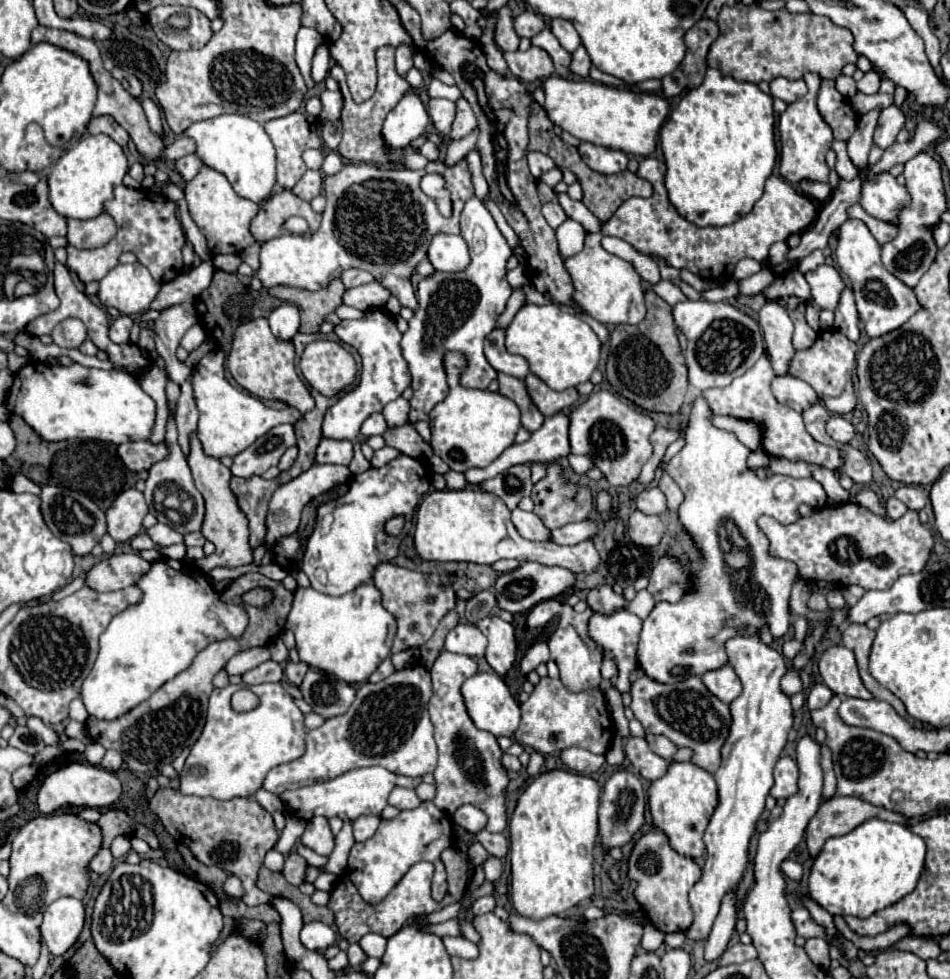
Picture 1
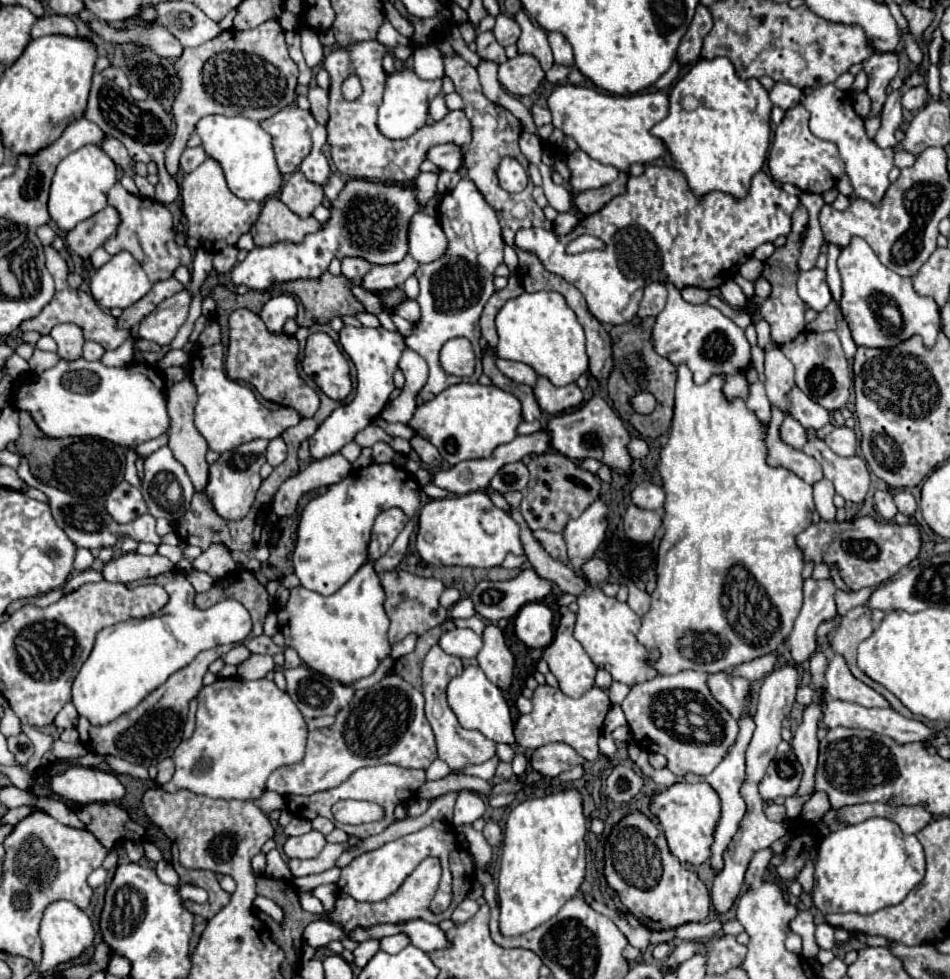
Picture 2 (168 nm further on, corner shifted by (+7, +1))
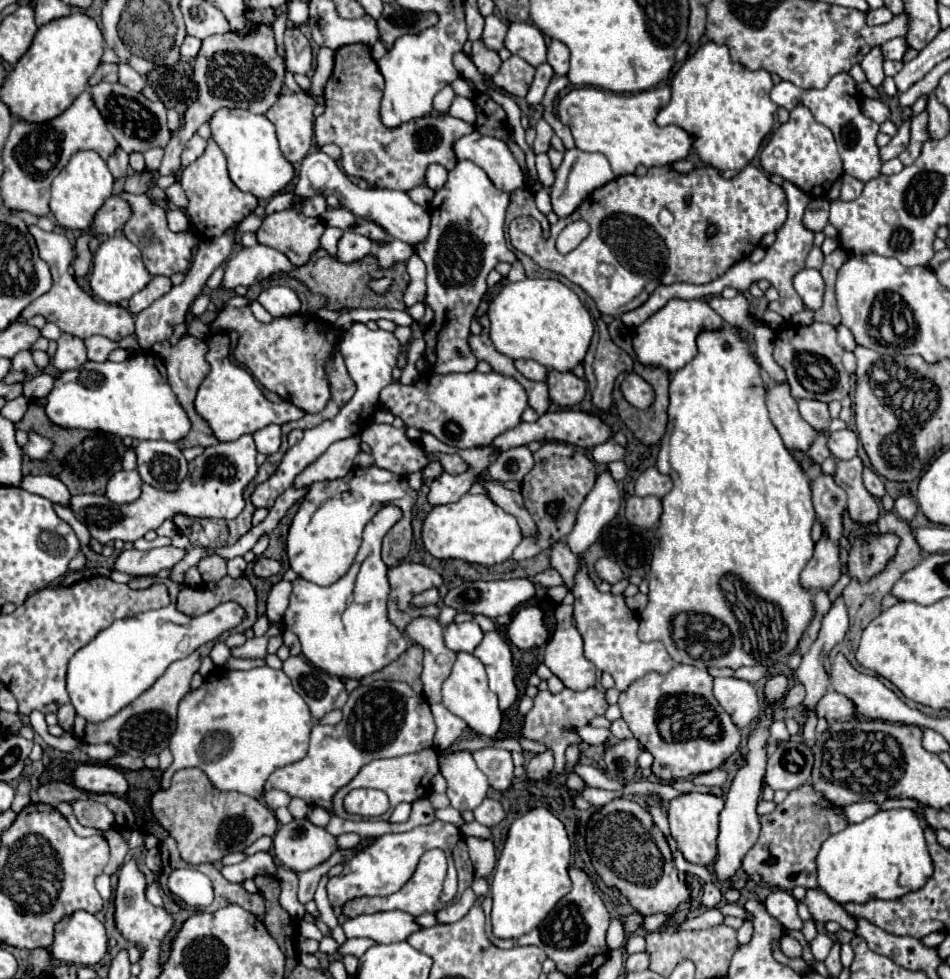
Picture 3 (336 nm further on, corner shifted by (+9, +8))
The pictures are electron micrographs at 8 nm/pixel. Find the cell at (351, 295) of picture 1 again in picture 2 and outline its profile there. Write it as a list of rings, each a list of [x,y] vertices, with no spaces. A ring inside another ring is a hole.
[[[406,255],[402,261],[392,263],[392,265],[374,265],[366,277],[362,279],[362,287],[368,291],[378,291],[378,289],[394,289],[402,287],[404,281],[418,269],[418,263]]]

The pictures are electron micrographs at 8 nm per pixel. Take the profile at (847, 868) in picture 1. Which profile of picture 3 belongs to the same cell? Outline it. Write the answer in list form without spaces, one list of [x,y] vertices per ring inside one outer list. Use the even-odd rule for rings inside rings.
[[[880,810],[860,824],[848,824],[842,832],[832,834],[822,844],[816,864],[820,890],[824,890],[834,902],[842,906],[848,902],[868,902],[872,898],[896,900],[906,892],[922,888],[934,872],[930,854],[926,852],[924,828],[912,810]]]

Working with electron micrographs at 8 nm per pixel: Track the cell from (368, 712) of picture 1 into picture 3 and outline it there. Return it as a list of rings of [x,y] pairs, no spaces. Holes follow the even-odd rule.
[[[376,680],[370,686],[358,686],[342,706],[342,720],[336,726],[314,724],[308,754],[294,764],[274,770],[264,790],[284,790],[290,796],[302,798],[306,804],[330,810],[334,792],[346,786],[364,764],[376,758],[404,756],[432,748],[434,732],[436,724],[428,702],[406,682]]]

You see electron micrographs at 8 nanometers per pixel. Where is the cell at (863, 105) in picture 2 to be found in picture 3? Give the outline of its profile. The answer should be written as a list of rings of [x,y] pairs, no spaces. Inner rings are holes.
[[[862,98],[860,108],[862,108],[862,114],[864,114],[864,116],[872,118],[872,120],[878,122],[878,124],[882,124],[884,120],[890,118],[888,106],[886,106],[884,102],[880,102],[880,100],[874,100],[874,98]]]

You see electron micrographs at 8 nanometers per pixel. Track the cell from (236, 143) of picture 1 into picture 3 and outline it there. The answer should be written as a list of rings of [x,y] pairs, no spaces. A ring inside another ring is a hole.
[[[220,108],[210,118],[212,140],[220,146],[228,160],[228,174],[230,180],[242,190],[250,192],[256,198],[272,198],[274,194],[282,192],[290,180],[294,178],[294,166],[282,156],[274,132],[274,124],[266,116],[256,116],[248,110],[238,108]]]

